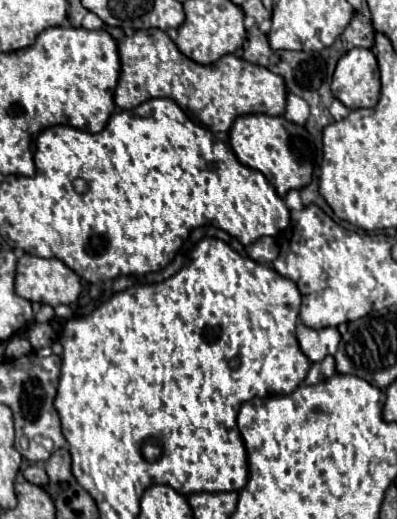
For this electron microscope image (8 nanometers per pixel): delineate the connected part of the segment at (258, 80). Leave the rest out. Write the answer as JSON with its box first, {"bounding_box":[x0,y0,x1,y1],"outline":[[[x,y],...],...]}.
{"bounding_box":[115,28,287,132],"outline":[[[159,28],[137,30],[133,36],[125,37],[119,44],[119,56],[121,80],[115,88],[115,104],[121,110],[131,110],[151,98],[171,98],[183,112],[191,114],[211,132],[227,132],[233,120],[243,114],[285,114],[287,90],[279,74],[233,54],[225,54],[213,64],[197,64],[183,56],[173,40]]]}

